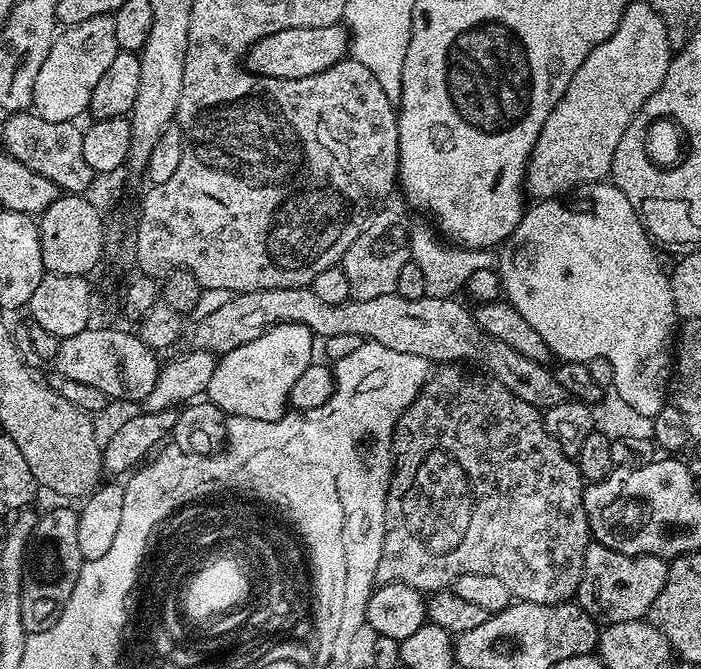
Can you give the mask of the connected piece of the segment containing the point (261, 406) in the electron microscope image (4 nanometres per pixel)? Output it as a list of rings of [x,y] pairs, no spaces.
[[[276,324],[269,332],[264,332],[252,342],[246,342],[246,346],[238,346],[238,350],[223,353],[217,359],[216,369],[210,377],[207,399],[232,418],[262,422],[282,418],[290,408],[288,395],[290,390],[294,390],[294,381],[302,375],[306,366],[314,363],[312,340],[314,341],[314,334],[304,324]]]

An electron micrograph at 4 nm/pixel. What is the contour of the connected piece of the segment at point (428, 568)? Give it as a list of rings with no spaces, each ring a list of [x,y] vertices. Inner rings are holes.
[[[440,366],[429,375],[424,387],[414,398],[414,402],[398,418],[392,435],[392,480],[388,484],[386,498],[386,526],[382,542],[382,558],[378,558],[376,584],[402,583],[421,590],[447,589],[462,574],[491,574],[499,578],[517,601],[525,600],[535,604],[563,604],[576,595],[586,550],[590,543],[588,519],[584,509],[586,481],[579,470],[577,461],[565,452],[564,447],[546,430],[541,409],[522,402],[518,394],[510,394],[502,382],[491,375],[475,376],[464,366]]]

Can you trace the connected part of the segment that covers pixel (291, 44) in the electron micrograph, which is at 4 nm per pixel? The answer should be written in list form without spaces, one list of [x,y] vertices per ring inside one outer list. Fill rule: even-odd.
[[[343,23],[330,26],[298,26],[294,30],[278,30],[254,42],[248,50],[246,68],[257,76],[310,78],[310,74],[322,74],[322,70],[345,59],[349,52],[348,29]]]

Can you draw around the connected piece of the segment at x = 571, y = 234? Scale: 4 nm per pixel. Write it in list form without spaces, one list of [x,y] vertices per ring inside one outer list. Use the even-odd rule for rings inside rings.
[[[601,182],[593,184],[587,189],[588,196],[592,201],[585,208],[571,208],[570,205],[564,204],[563,199],[541,200],[533,203],[525,211],[524,216],[518,222],[518,226],[512,231],[507,240],[504,241],[498,252],[498,271],[500,274],[500,287],[507,303],[512,304],[542,334],[542,342],[550,346],[553,357],[560,360],[582,360],[587,362],[592,358],[608,358],[614,366],[614,380],[612,388],[622,396],[638,413],[656,416],[658,410],[666,402],[664,391],[669,391],[670,381],[674,376],[674,337],[678,332],[678,317],[674,310],[674,294],[672,293],[672,282],[669,273],[658,266],[658,252],[654,247],[654,241],[649,236],[644,224],[638,218],[634,206],[630,206],[626,194],[618,190],[616,185],[611,182]]]

